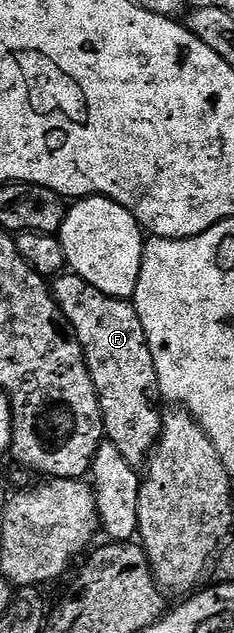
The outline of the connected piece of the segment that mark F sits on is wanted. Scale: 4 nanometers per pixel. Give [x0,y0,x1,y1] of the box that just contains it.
[53,271,164,467]

